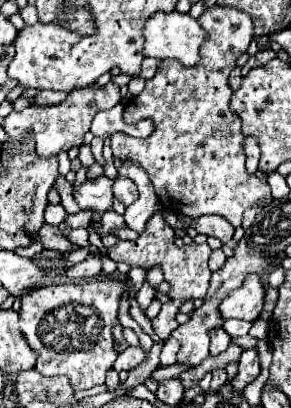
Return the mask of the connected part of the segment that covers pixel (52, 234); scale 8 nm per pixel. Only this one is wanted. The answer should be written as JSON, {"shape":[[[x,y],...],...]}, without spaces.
{"shape":[[[44,223],[38,231],[38,235],[34,235],[34,243],[42,243],[46,249],[56,249],[62,255],[66,255],[68,251],[72,251],[74,247],[70,245],[70,241],[60,233],[58,227]]]}

